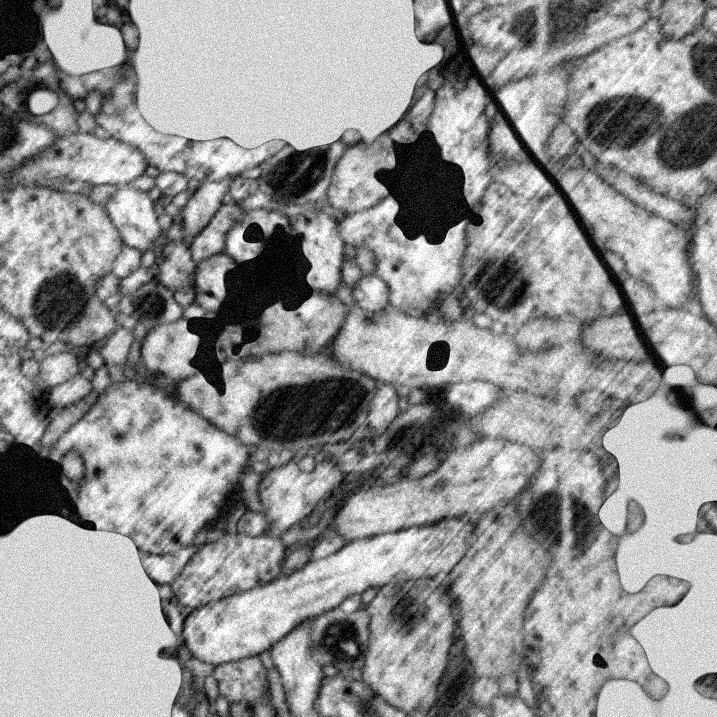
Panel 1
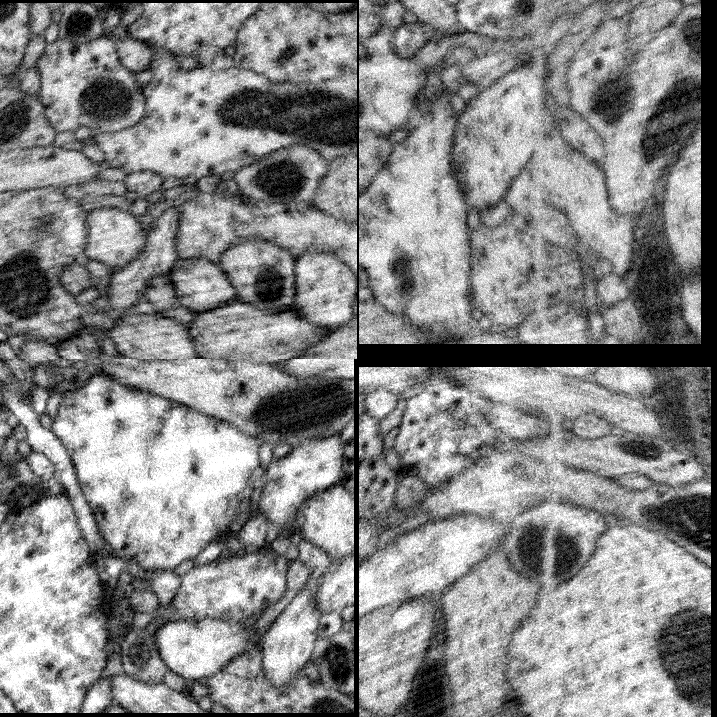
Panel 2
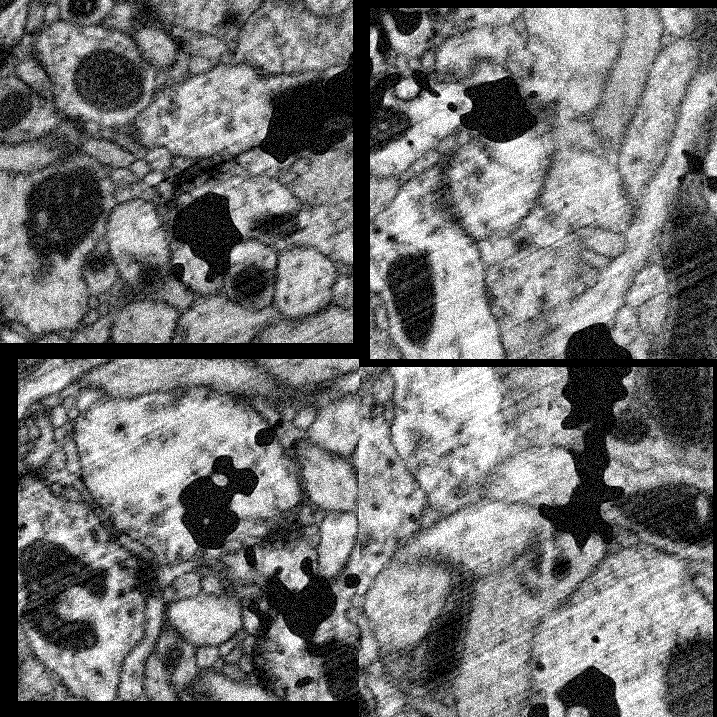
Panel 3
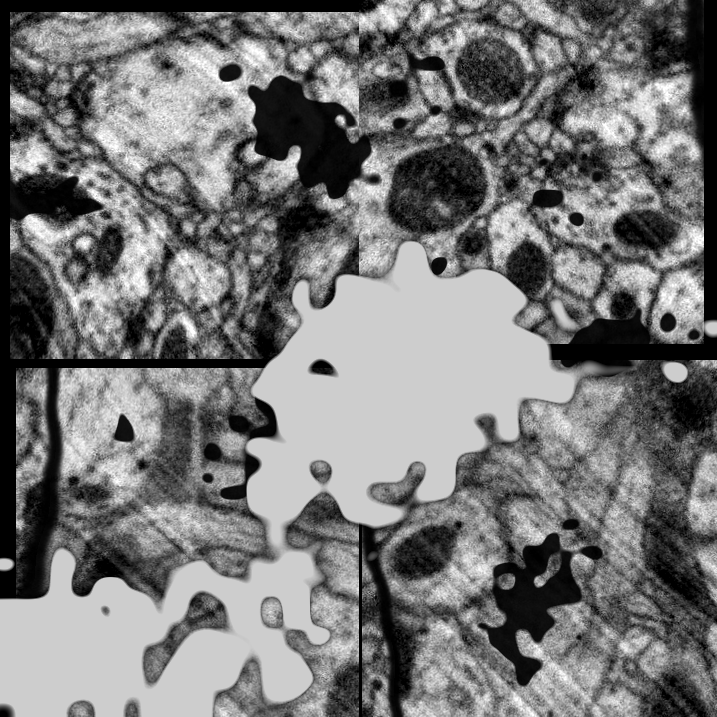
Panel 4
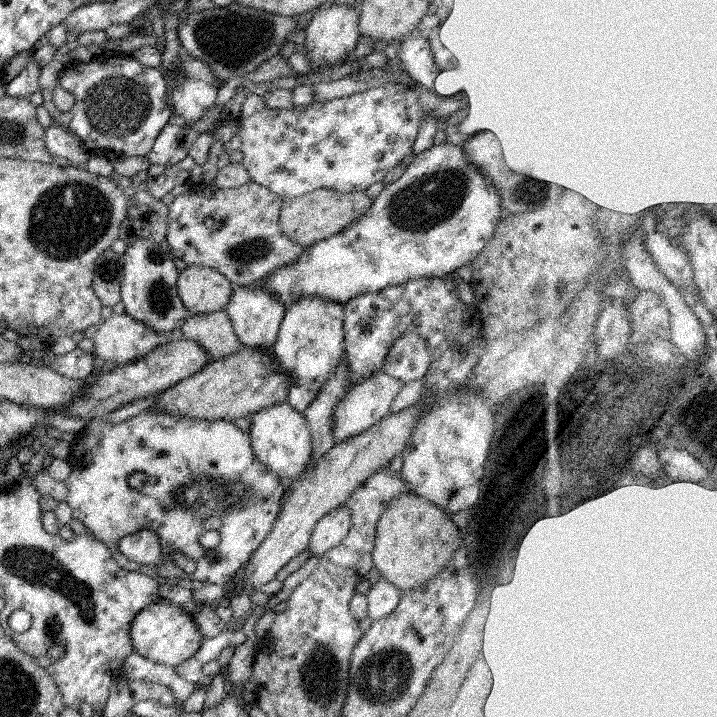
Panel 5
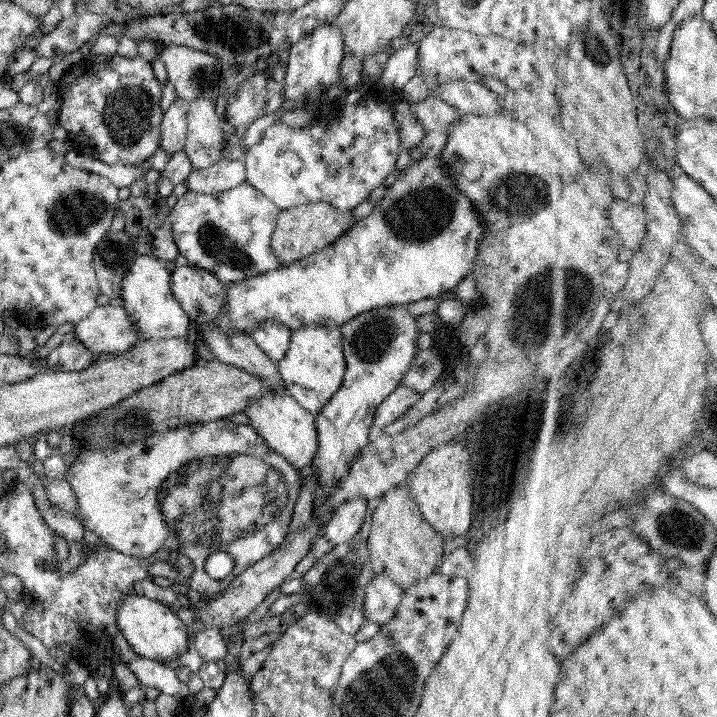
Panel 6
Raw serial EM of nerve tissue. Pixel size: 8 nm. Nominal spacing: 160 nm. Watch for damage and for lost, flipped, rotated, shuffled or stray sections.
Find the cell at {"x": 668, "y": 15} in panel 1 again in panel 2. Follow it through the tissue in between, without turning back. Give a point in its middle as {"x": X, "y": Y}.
{"x": 658, "y": 12}

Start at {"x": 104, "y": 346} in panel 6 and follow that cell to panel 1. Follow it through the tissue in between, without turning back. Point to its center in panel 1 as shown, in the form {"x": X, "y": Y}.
{"x": 183, "y": 347}

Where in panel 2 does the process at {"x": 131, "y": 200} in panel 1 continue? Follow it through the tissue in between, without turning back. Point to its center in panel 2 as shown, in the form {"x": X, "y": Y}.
{"x": 114, "y": 239}

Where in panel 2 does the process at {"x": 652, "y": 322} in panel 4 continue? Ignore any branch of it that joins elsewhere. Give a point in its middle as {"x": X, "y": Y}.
{"x": 325, "y": 287}

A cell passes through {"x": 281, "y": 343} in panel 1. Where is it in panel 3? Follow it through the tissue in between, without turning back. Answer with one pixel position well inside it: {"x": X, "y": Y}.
{"x": 212, "y": 328}

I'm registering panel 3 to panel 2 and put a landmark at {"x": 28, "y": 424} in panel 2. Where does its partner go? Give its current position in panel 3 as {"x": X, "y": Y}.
{"x": 45, "y": 429}

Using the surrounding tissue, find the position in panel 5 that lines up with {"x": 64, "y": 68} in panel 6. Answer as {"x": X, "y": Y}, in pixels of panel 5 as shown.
{"x": 53, "y": 69}

